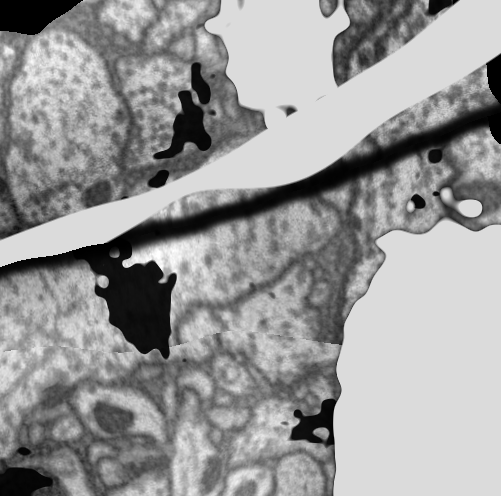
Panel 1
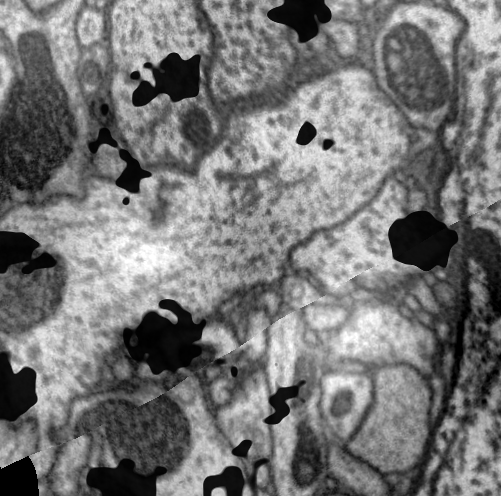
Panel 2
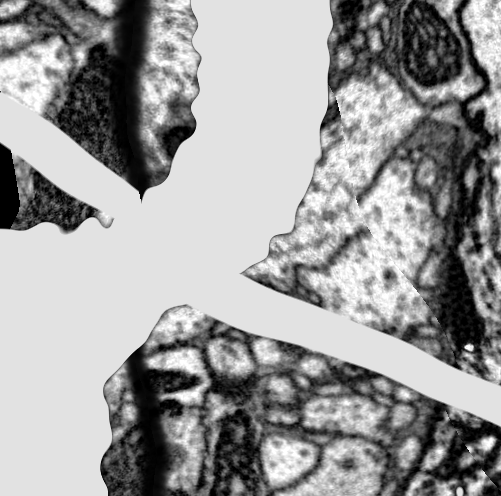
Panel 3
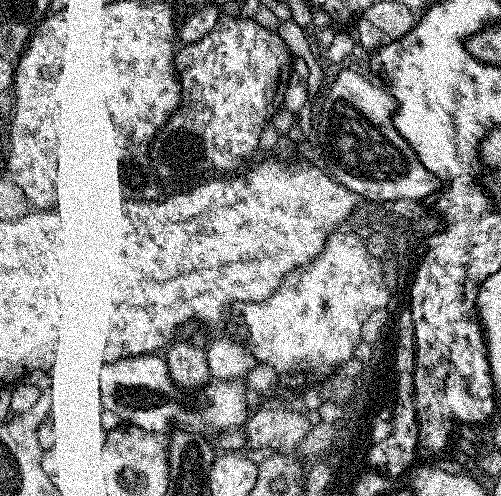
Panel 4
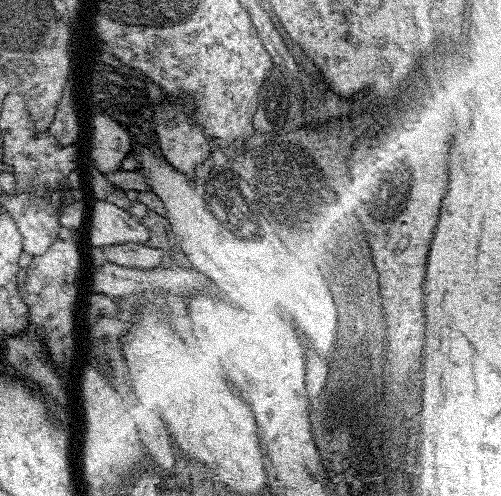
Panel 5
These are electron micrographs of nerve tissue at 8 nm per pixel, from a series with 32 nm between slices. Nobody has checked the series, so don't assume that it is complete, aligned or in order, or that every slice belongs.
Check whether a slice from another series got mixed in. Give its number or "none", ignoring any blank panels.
5

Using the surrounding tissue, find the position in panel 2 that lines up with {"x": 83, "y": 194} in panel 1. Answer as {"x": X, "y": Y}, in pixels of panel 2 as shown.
{"x": 185, "y": 124}

